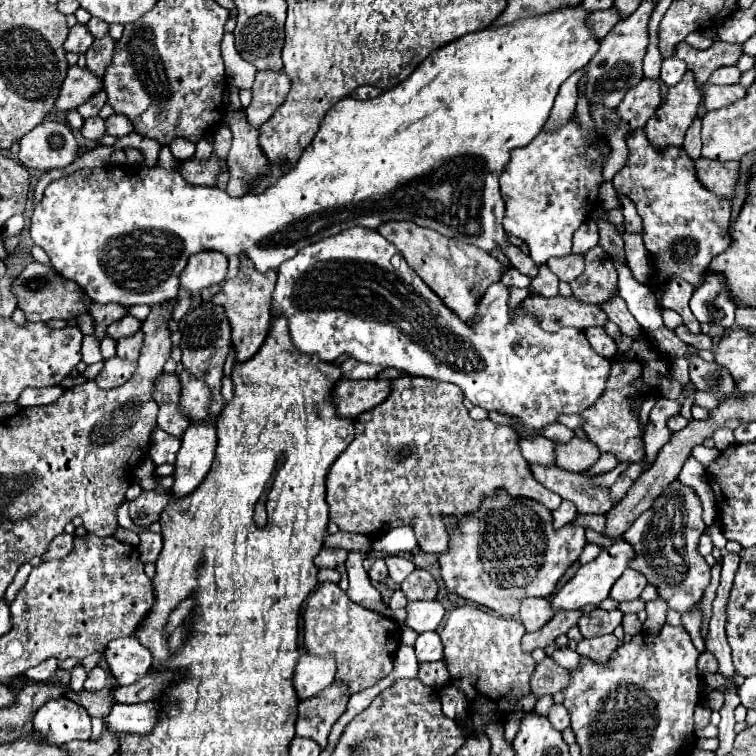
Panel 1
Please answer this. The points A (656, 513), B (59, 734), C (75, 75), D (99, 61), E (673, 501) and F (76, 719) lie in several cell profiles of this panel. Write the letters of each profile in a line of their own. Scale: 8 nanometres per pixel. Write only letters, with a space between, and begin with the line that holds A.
A E
B F
C
D

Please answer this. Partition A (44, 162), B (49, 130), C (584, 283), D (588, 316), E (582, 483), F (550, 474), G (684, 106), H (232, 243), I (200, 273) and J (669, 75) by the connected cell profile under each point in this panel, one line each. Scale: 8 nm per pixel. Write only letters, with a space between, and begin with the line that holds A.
A B
C
D
E F
G
H
I
J

